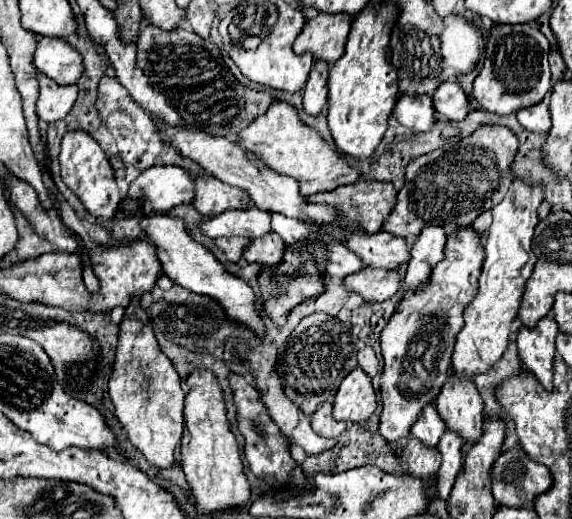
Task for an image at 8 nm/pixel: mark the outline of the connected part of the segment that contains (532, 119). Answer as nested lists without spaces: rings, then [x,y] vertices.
[[[534,22],[514,24],[514,26],[510,24],[492,26],[486,42],[486,50],[484,50],[484,66],[478,78],[474,80],[474,90],[472,90],[474,98],[482,104],[482,108],[498,116],[516,114],[520,110],[516,118],[526,130],[548,134],[552,126],[550,110],[548,110],[548,104],[542,102],[544,96],[552,90],[548,54],[550,54],[550,44]]]

